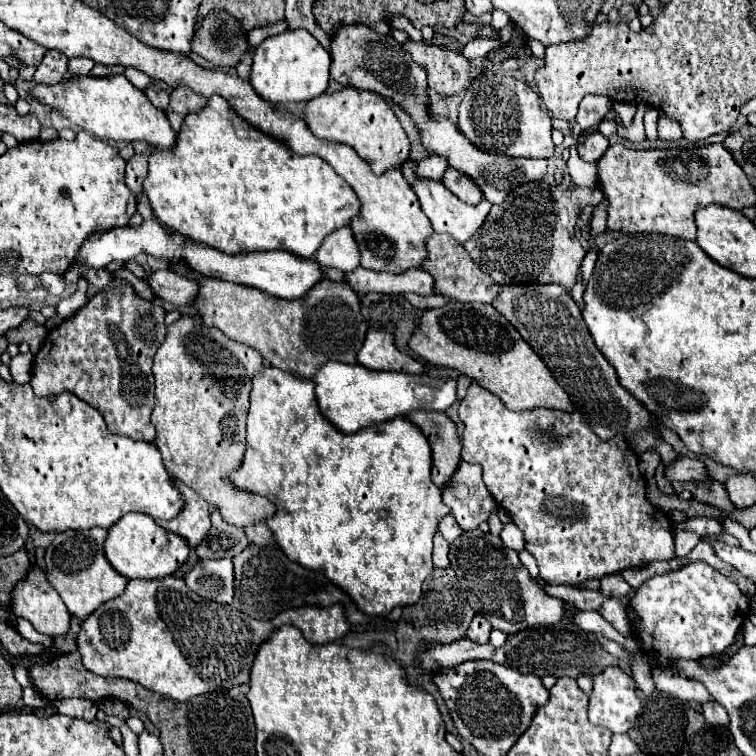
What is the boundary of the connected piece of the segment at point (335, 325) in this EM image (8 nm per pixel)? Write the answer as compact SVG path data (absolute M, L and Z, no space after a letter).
M199 279L203 291L193 307L199 311L207 327L223 331L229 339L253 347L269 365L309 379L327 361L359 363L357 353L363 347L367 323L361 315L359 295L345 287L323 279L299 299L275 299L253 287L235 287L235 283L219 283L219 279Z

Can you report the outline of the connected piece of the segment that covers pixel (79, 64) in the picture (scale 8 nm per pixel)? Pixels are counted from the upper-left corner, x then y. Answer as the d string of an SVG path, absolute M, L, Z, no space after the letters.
M69 59L69 71L73 75L87 75L93 69L91 59Z

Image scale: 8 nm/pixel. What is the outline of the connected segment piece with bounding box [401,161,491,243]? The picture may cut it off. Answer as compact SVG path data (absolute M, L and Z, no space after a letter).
M409 161L409 163L405 163L405 165L401 167L401 171L403 171L405 179L411 183L413 191L417 193L417 197L419 197L419 201L421 201L421 209L423 209L423 213L429 217L435 233L447 233L447 235L451 235L451 237L453 237L455 241L459 241L459 243L469 241L469 239L477 233L477 229L485 223L485 219L487 219L487 215L489 215L491 203L489 203L489 201L481 201L479 205L473 207L473 205L463 203L461 199L455 199L455 195L451 195L451 191L447 191L447 189L443 187L443 183L415 183L415 175L411 175L411 167L413 167L413 165L415 165L415 161Z

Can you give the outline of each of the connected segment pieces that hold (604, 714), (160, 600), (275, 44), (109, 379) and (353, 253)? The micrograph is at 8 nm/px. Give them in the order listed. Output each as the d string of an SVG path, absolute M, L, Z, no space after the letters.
M605 667L603 673L593 677L593 691L589 695L589 721L593 725L607 727L613 733L627 733L633 727L639 711L641 699L637 695L637 685L629 673L621 671L621 667Z
M133 579L127 581L127 587L119 597L103 603L81 623L79 653L83 657L83 665L91 673L123 677L175 701L187 701L195 695L203 695L215 689L249 683L249 671L257 655L259 643L269 639L273 631L275 627L269 621L257 621L241 613L233 605L219 605L211 599L203 599L201 595L191 591L183 579Z
M287 29L279 35L267 37L259 47L255 47L249 81L255 93L269 103L301 103L325 93L329 83L329 65L331 55L309 31Z
M109 287L107 291L99 291L83 309L79 309L75 315L61 321L57 327L53 327L47 333L39 353L33 359L33 369L31 369L31 387L35 395L47 397L47 395L59 395L63 391L71 391L103 415L111 433L127 435L139 441L153 441L155 427L149 421L149 415L153 411L155 381L151 375L151 365L153 365L153 355L163 343L167 333L163 319L165 319L165 309L161 305L153 307L151 301L135 295L131 287L121 287L115 291L111 291Z
M341 227L331 235L327 235L315 259L321 267L335 267L343 273L351 273L359 265L359 247L355 247L351 229Z

